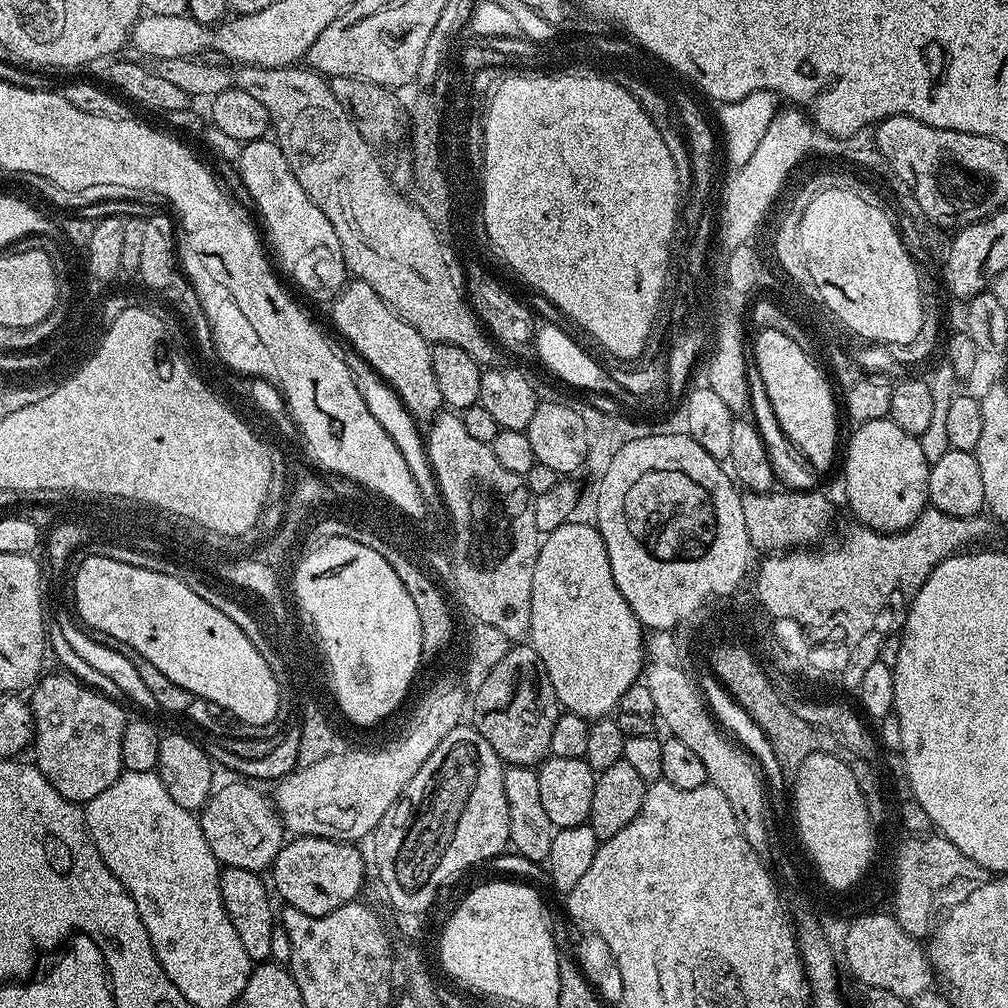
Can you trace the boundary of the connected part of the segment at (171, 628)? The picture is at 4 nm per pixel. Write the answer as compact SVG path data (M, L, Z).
M92 556L85 558L75 568L71 584L72 592L76 595L75 615L93 633L110 634L118 638L118 642L134 646L139 656L146 658L146 662L151 662L153 666L158 666L158 670L162 670L170 682L178 682L178 686L190 690L193 697L200 697L217 709L225 708L230 715L237 716L244 726L271 725L272 719L279 714L282 701L278 683L265 659L254 648L254 643L221 610L216 610L200 598L183 580L171 577L170 574L139 569L126 562L115 561L114 558Z

